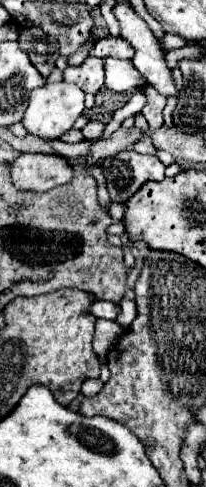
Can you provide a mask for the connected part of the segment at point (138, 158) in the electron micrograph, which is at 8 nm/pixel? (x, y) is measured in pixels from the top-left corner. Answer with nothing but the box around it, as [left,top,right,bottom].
[101,150,165,204]

